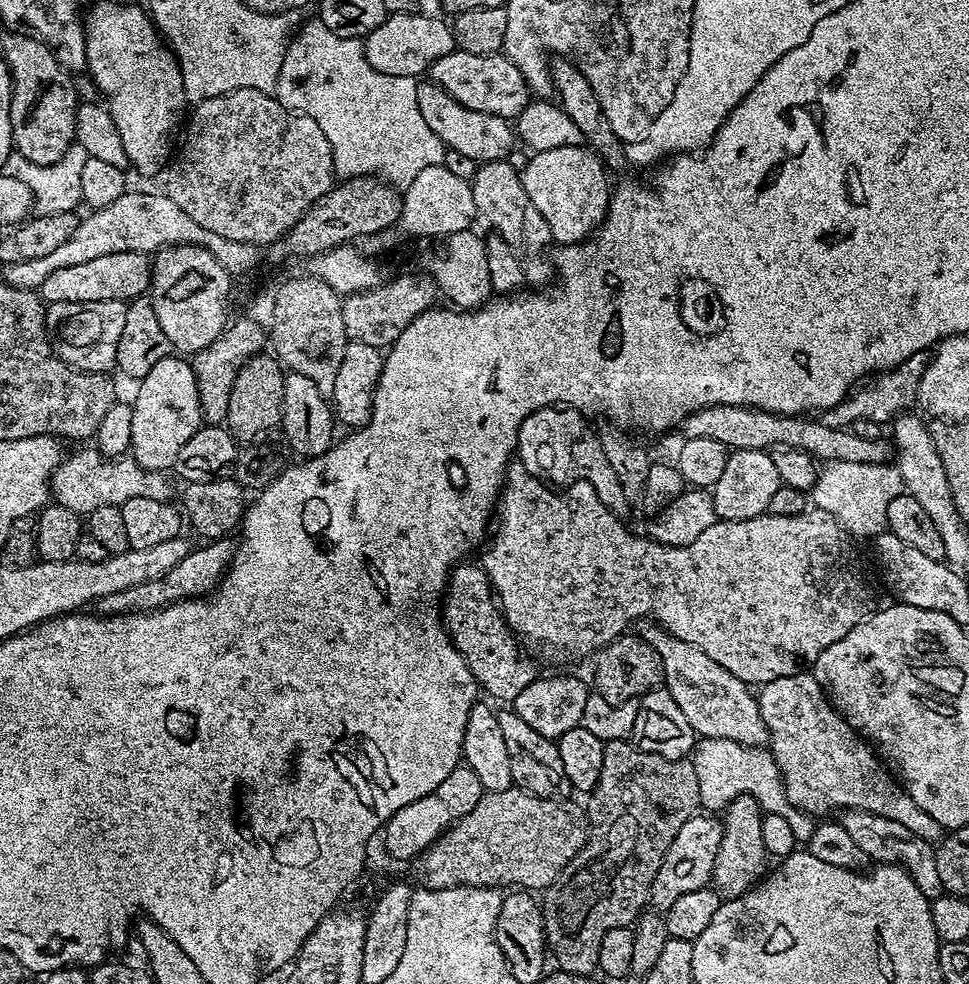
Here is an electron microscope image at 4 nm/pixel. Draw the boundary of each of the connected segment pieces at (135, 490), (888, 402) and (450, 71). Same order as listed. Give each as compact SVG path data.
M84 446L81 452L72 457L61 459L56 472L52 475L50 496L55 503L66 506L66 510L74 510L87 514L98 510L98 506L114 506L130 502L130 498L158 498L171 501L172 484L164 472L146 470L137 460L131 458L109 458L97 452L95 447Z
M924 354L912 356L897 368L891 368L888 372L881 372L871 377L870 382L857 387L838 406L825 408L819 413L818 420L831 428L851 429L853 426L860 426L856 424L862 423L863 420L868 424L891 425L896 417L905 415L911 409L908 407L913 407L917 403L919 383L928 366L928 361L929 357Z
M456 49L433 63L430 78L464 106L500 115L507 120L519 116L522 109L532 101L532 91L525 76L508 56L500 52L480 55Z

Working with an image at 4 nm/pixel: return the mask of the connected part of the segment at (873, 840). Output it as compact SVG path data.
M849 808L841 816L844 817L839 817L838 823L844 827L846 834L850 834L850 838L854 838L858 850L862 850L869 861L876 860L872 862L877 865L897 864L900 868L905 868L910 878L914 878L918 890L922 890L922 894L926 894L930 901L945 895L942 878L938 875L936 850L929 841L918 838L918 834L914 834L914 830L907 826L902 826L902 822L894 822L894 818L882 818L880 814Z

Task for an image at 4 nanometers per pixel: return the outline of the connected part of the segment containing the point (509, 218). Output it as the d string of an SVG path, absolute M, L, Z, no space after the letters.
M507 159L486 161L476 169L471 178L474 206L481 217L488 219L491 231L508 242L524 265L524 278L529 285L544 286L550 280L550 260L543 256L544 247L553 243L546 218L538 214L534 202L526 195L520 181L520 172L512 169Z

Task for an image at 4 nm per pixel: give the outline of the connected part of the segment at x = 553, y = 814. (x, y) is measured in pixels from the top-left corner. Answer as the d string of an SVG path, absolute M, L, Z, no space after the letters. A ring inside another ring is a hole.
M511 787L501 792L485 792L483 798L478 802L478 806L474 806L474 810L470 810L470 814L466 814L466 818L462 818L454 825L441 834L439 838L427 848L427 851L419 857L420 872L424 875L423 883L430 888L498 888L501 890L511 889L513 886L519 886L524 890L546 890L558 878L558 874L562 874L564 867L569 864L582 850L582 846L588 840L588 814L583 803L575 804L569 798L549 798L547 796L535 796L529 792L523 792L521 788Z

